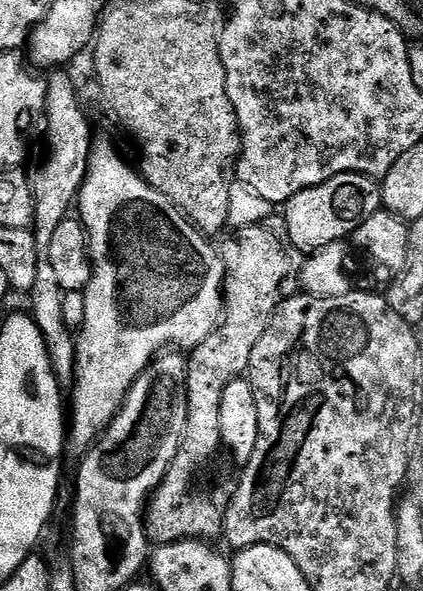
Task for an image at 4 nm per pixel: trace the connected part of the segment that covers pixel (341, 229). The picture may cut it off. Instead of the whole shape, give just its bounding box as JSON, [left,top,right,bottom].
[285,173,382,253]

